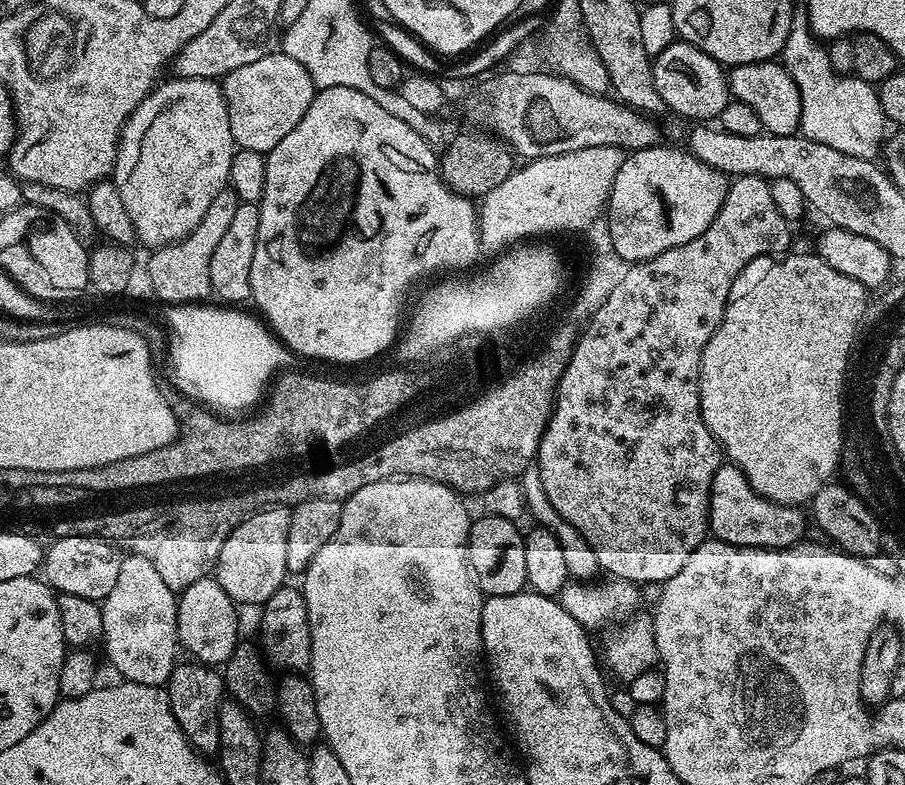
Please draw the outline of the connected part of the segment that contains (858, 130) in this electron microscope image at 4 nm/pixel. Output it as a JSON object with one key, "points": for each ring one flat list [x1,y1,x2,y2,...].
{"points":[[796,10,792,13,782,63,790,78,794,78,802,98,799,135,863,160,872,160,875,152,877,155,881,151,886,134,886,117,879,91,855,74,841,74,834,70,827,47,813,34,808,24,807,11]]}

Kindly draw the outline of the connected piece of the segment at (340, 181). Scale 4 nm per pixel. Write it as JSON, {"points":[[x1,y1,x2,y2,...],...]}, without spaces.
{"points":[[350,86,319,89,306,114,302,114,302,122,298,122,298,126,294,126,294,130,290,130,290,134,286,134,286,138,274,146,274,150,266,153,266,190,259,206,258,242,254,242,254,262,250,262,251,303,256,304,255,311,293,353,313,356,316,360,360,364,363,360,372,360,375,356,382,355,384,351,387,353,395,345,401,331,402,317,405,315,403,304,408,291,427,276,436,278,444,273,459,273,459,268,470,267,476,256,481,255,477,205,469,197,452,191,441,178,437,149,430,147,422,134,406,126,406,122,382,110,382,106,378,106,372,96,362,94,362,90,354,90]]}

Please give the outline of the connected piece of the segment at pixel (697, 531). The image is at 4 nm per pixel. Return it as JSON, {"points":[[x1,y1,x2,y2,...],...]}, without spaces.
{"points":[[738,176,728,185,728,193,710,226,698,234,698,238,690,238,682,246,674,246,662,254,658,254,649,260,641,260,633,263,624,272,620,281,613,283,608,289,606,302,599,307,598,312,589,318,583,325,576,341,576,347,572,350,572,357,562,374,560,383,556,385,556,398,552,405,552,416,548,419,546,430,540,439,540,445,536,451,534,465,541,475,542,487,550,500,550,505,566,520,570,522,582,538,589,543,590,549,597,556,599,567,609,577,618,580,628,580,637,586,644,584,663,585,665,580,674,578,682,566,690,559,690,554,698,550,698,546,704,543,709,535,708,526,708,499,714,482,714,474,722,463,720,444,710,434,706,422,702,422,700,413,700,363,702,362,702,350,706,342,714,334,716,327,724,317,724,307,730,298,730,286,738,274,754,258,769,254,784,254,789,251,788,243,792,240,790,221,778,214,778,206,774,206,772,186,762,176]]}

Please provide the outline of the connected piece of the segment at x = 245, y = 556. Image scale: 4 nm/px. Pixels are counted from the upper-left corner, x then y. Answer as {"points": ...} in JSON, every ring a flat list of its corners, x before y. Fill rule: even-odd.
{"points":[[284,506,262,508,247,516,222,542,222,550,216,559,214,578,226,594,238,606,256,604,263,606,274,590,285,587,284,576,289,575,286,566,286,534,290,534,291,511]]}

